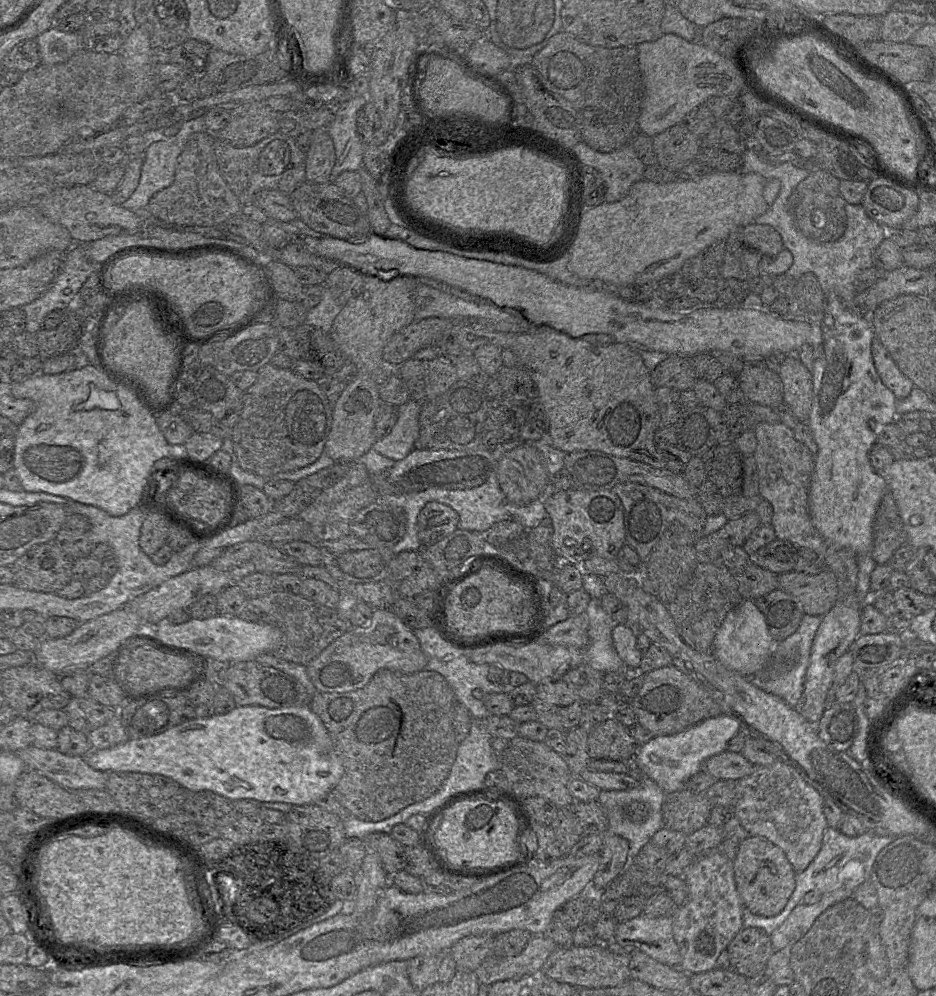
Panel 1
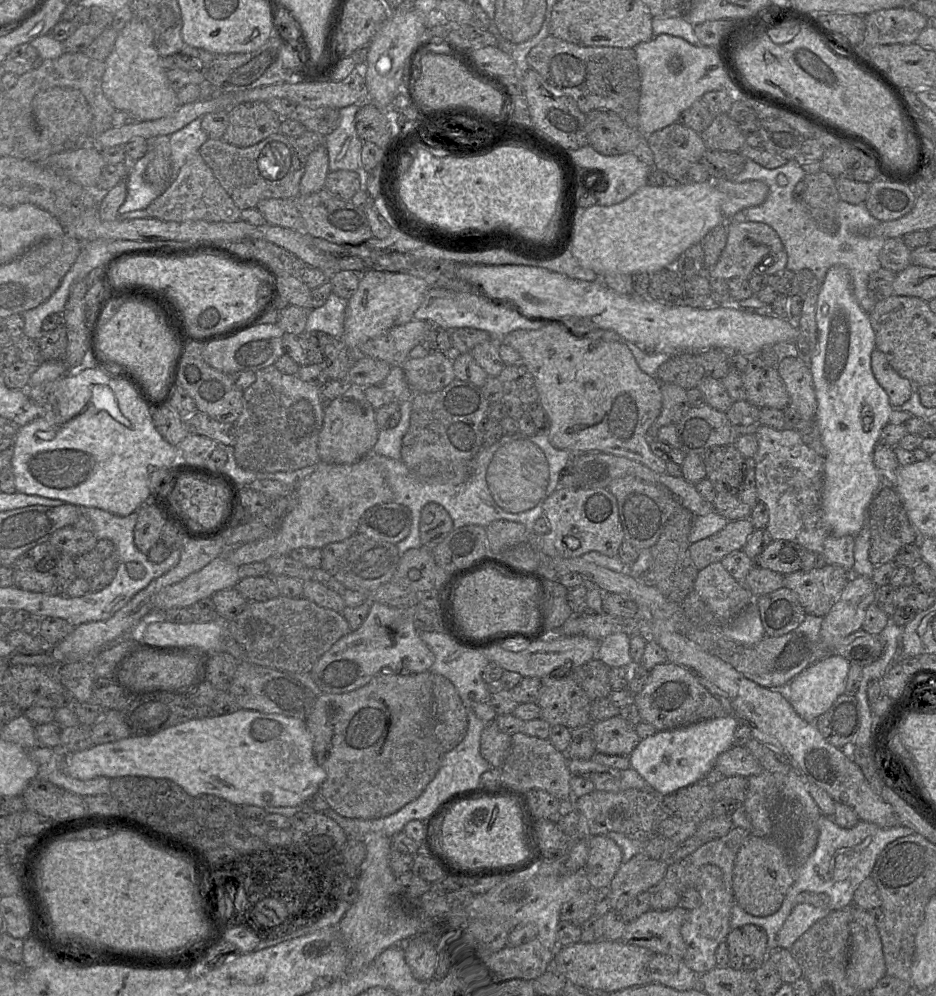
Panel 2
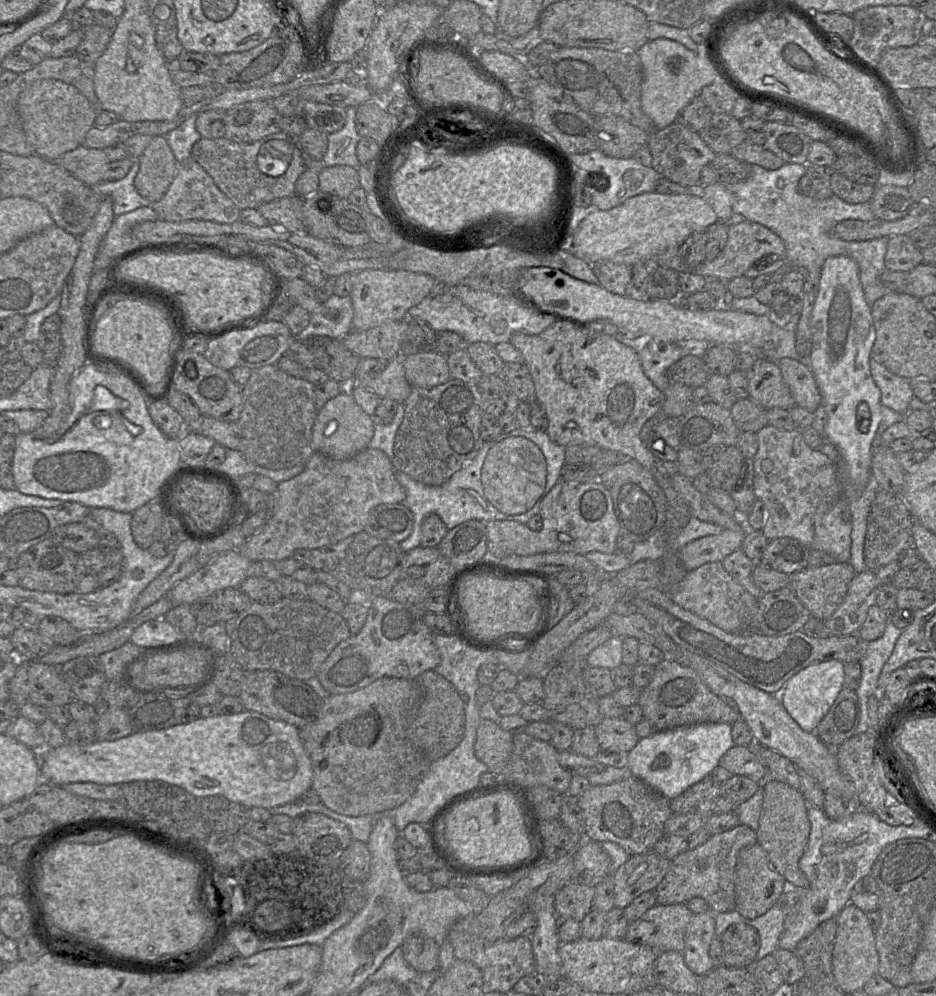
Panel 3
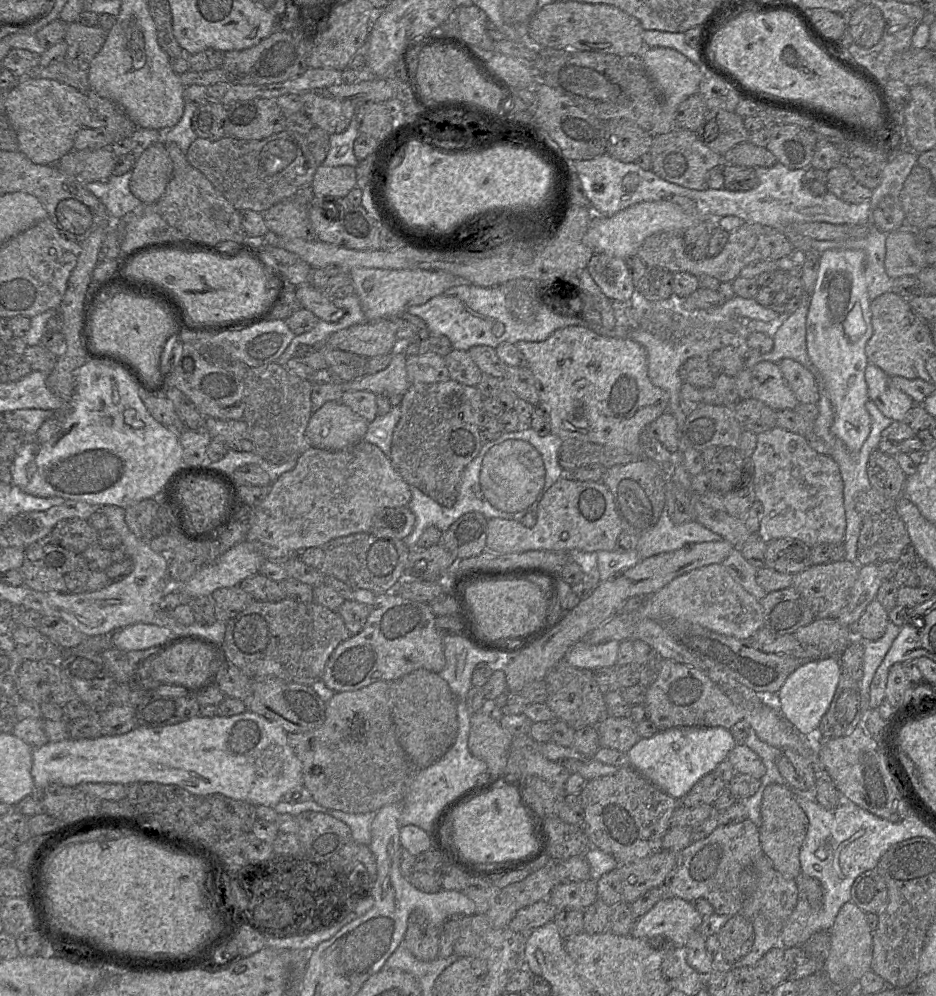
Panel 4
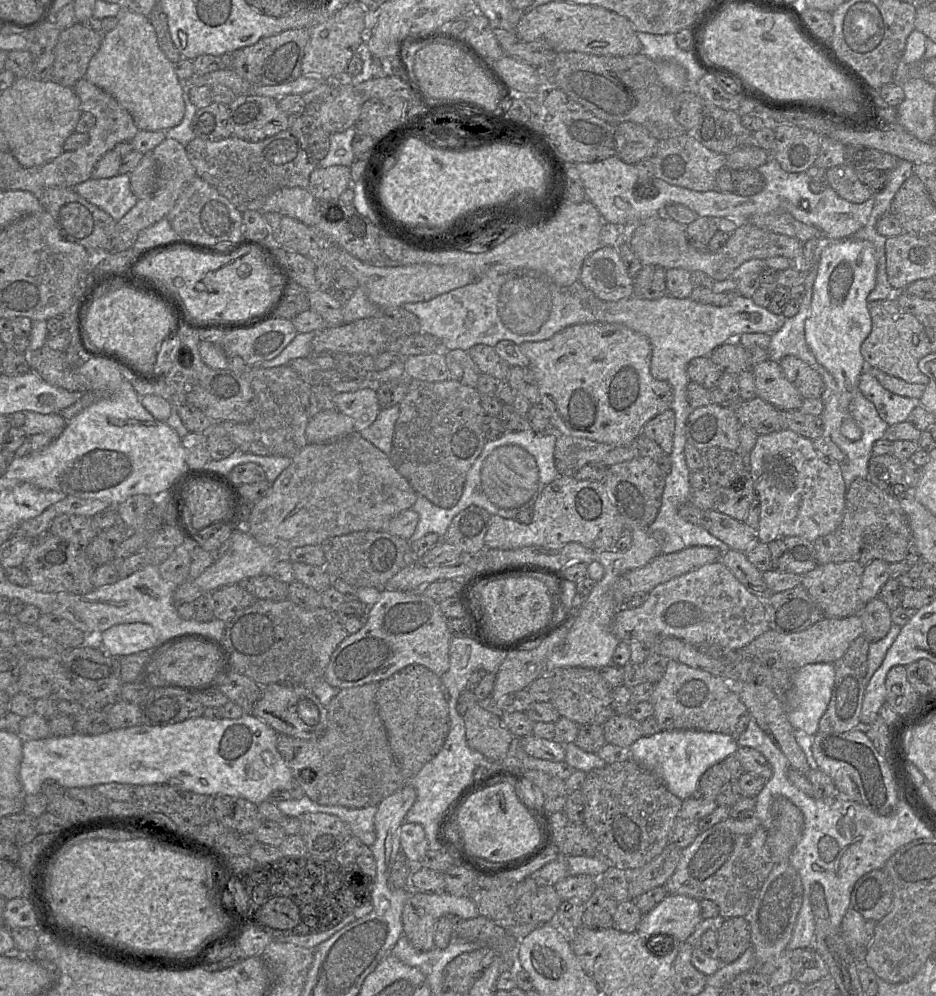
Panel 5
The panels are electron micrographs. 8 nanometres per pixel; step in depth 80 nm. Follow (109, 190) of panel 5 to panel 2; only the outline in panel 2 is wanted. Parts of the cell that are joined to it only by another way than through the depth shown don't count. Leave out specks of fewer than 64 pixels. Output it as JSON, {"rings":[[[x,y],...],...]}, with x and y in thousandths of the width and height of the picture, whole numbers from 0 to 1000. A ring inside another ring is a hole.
{"rings":[[[159,150],[152,159],[138,163],[138,175],[135,178],[136,198],[126,211],[128,218],[145,211],[156,211],[167,199],[176,193],[176,190],[166,190],[154,181],[154,173],[162,159],[163,153]]]}

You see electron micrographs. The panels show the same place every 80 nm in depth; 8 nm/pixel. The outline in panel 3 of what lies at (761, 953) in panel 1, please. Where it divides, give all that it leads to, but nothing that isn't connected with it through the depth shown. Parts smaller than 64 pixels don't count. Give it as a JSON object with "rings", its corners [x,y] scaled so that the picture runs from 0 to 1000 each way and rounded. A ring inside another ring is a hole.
{"rings":[[[798,927],[782,928],[769,943],[772,970],[802,972],[806,969],[812,952],[812,941],[806,931]]]}

